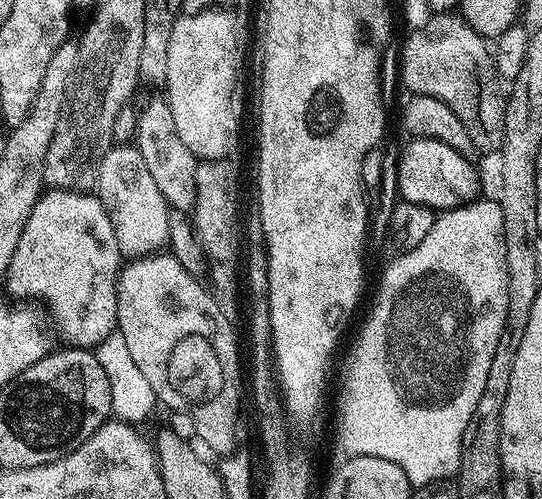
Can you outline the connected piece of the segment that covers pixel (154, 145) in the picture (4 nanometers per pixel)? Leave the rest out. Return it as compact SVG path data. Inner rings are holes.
M163 96L150 98L135 114L134 148L142 155L146 168L150 170L150 176L154 178L154 184L158 187L158 191L162 191L168 206L173 210L191 210L196 194L194 191L194 175L196 174L198 158L190 151L190 147L186 147L186 143L182 143L182 138L178 136L178 126L174 123L174 111L170 111L168 102Z

